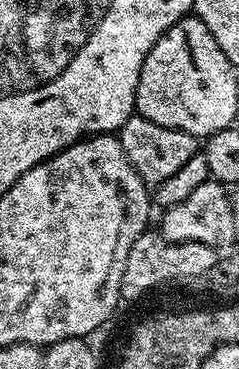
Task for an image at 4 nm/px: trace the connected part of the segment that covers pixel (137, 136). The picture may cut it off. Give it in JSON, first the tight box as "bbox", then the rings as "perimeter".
{"bbox":[117,114,208,207],"perimeter":[[[132,114],[118,130],[117,137],[129,164],[141,176],[147,189],[147,195],[156,207],[176,206],[181,200],[197,188],[197,184],[208,181],[205,152],[200,139],[173,128],[165,128],[161,124],[153,124],[153,120],[145,120],[140,114]]]}

